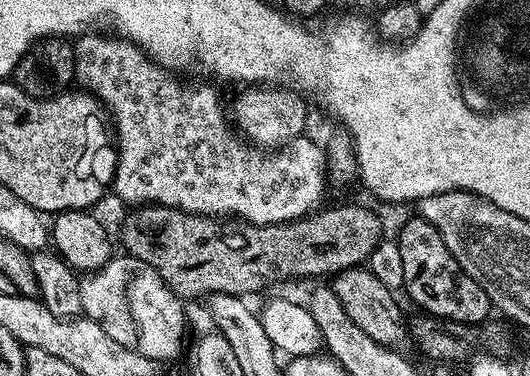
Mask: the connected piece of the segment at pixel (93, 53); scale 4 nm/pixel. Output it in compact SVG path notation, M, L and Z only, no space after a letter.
M89 33L78 38L75 43L77 52L76 78L80 86L96 95L102 104L113 103L113 119L117 122L117 135L115 131L115 143L117 139L117 176L113 179L113 191L128 205L160 205L163 207L178 207L180 211L190 211L196 215L215 215L218 217L236 217L244 219L246 223L287 223L294 219L301 219L322 206L321 198L325 195L325 181L327 183L327 151L310 137L292 139L288 145L274 150L270 159L260 159L257 155L251 155L243 148L235 145L225 129L227 123L221 113L221 103L213 91L192 91L181 83L176 83L172 74L166 73L162 68L150 59L146 52L134 46L133 43L124 41L119 37L103 39L98 33Z

